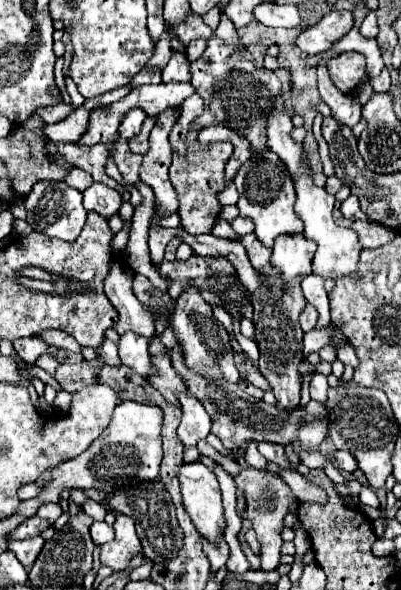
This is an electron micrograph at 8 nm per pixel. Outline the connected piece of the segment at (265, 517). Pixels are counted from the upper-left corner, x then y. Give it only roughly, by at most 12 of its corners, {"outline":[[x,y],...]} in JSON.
{"outline":[[240,466],[236,512],[262,544],[262,570],[280,564],[284,516],[300,502],[268,468]]}

